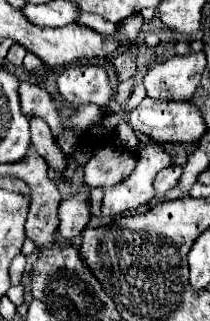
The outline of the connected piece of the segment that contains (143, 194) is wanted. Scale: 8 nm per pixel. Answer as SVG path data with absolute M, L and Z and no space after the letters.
M140 144L136 150L136 168L132 174L116 184L114 188L104 188L104 204L102 214L104 216L128 216L134 214L136 208L150 204L154 190L152 182L154 176L170 166L170 156L158 146L158 144Z

